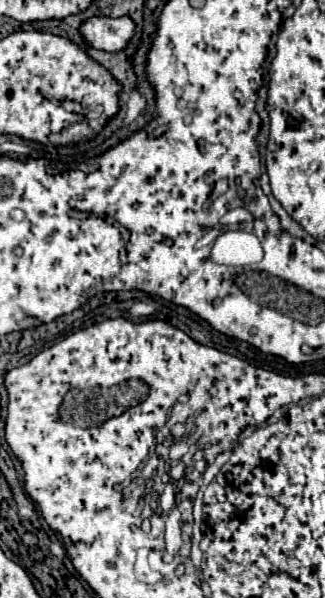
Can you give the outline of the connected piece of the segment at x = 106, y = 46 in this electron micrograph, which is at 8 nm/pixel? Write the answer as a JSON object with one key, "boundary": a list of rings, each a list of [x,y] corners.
{"boundary":[[[94,16],[82,22],[78,32],[88,46],[106,52],[118,52],[128,44],[130,36],[134,34],[134,22],[128,16],[124,18]]]}

